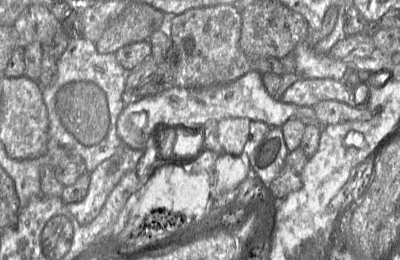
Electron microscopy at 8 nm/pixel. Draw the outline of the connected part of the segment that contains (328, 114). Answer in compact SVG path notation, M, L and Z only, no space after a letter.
M324 100L312 107L321 126L346 121L369 120L372 117L366 101L354 107L336 100Z

